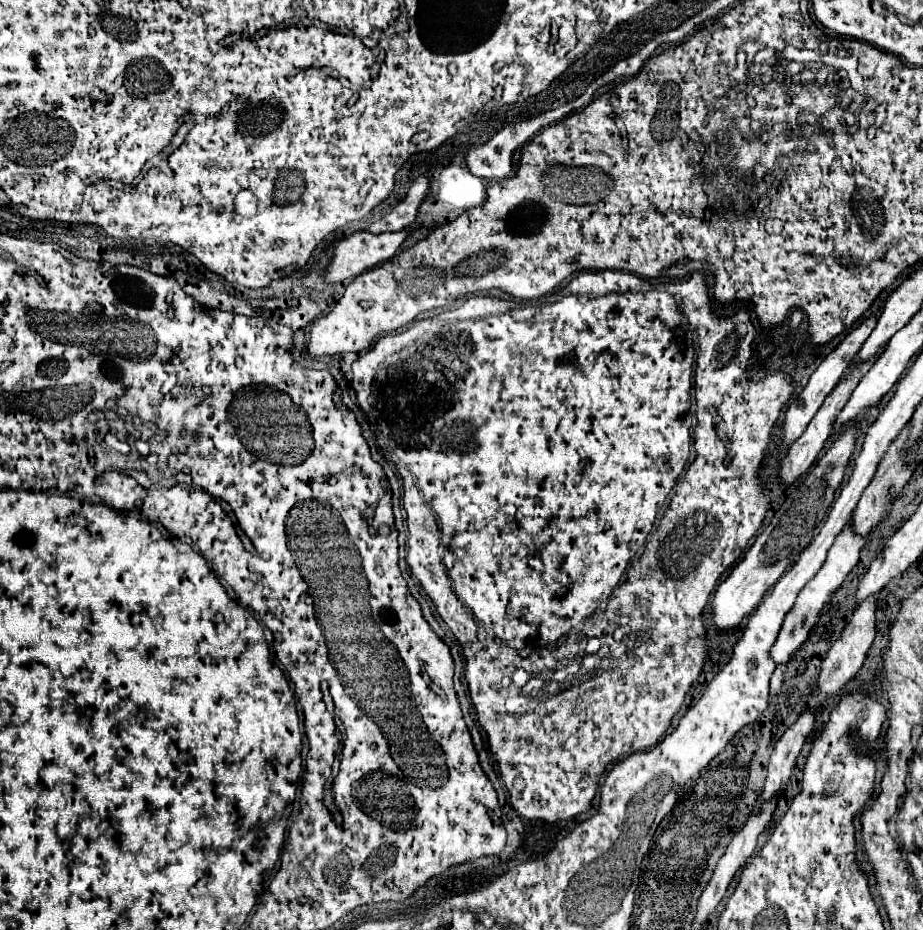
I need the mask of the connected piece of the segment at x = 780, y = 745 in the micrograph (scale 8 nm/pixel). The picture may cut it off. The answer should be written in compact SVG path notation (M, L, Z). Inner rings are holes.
M811 709L803 711L797 721L783 733L783 737L777 741L773 753L771 753L771 761L769 761L769 775L765 779L765 787L763 793L759 795L753 811L759 811L761 803L765 803L767 799L771 799L775 793L781 793L791 777L791 771L795 767L797 755L801 753L801 747L805 743L805 739L811 735L815 725L815 713Z

